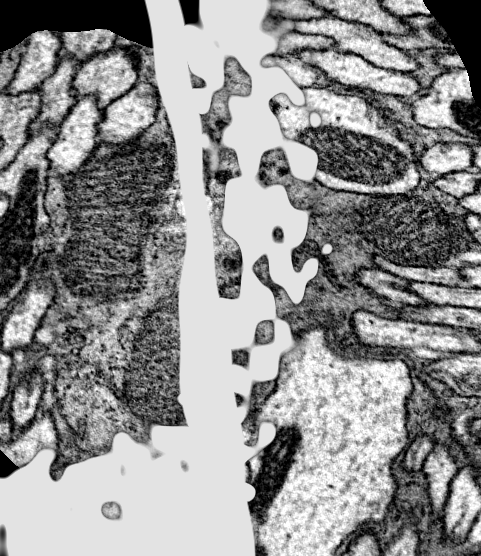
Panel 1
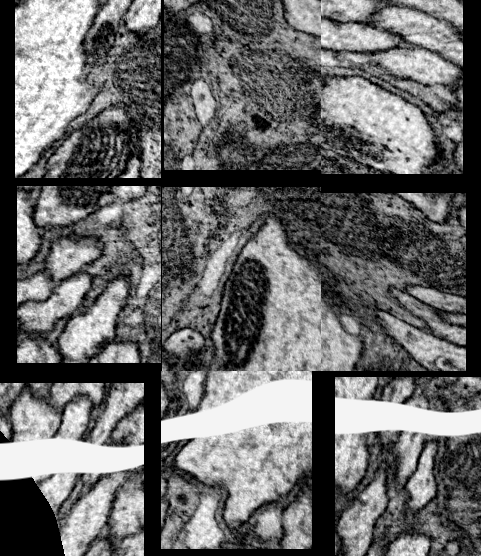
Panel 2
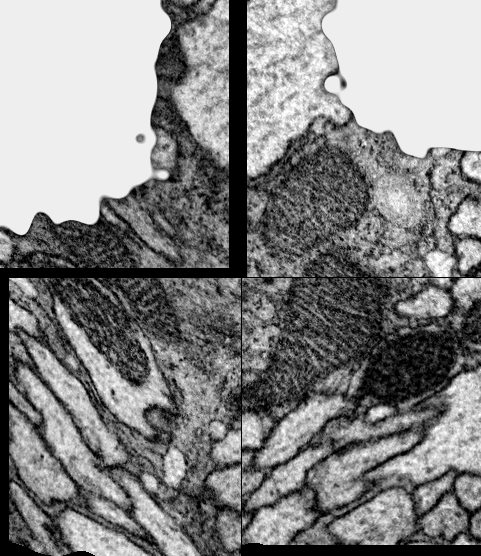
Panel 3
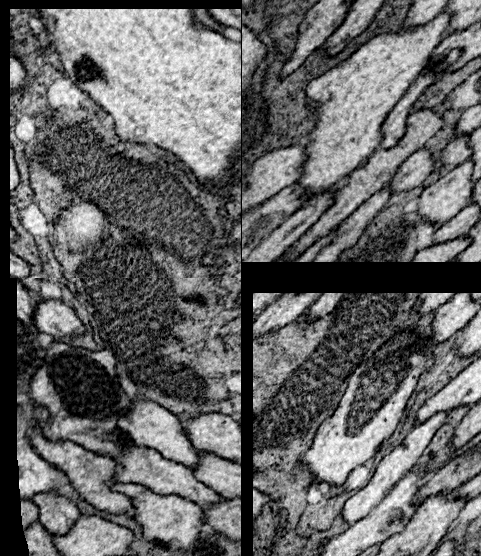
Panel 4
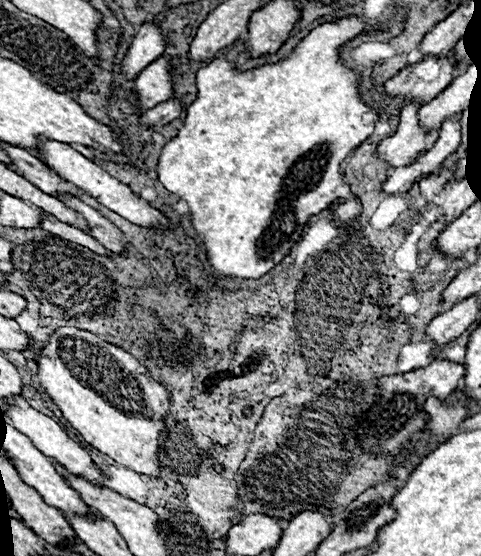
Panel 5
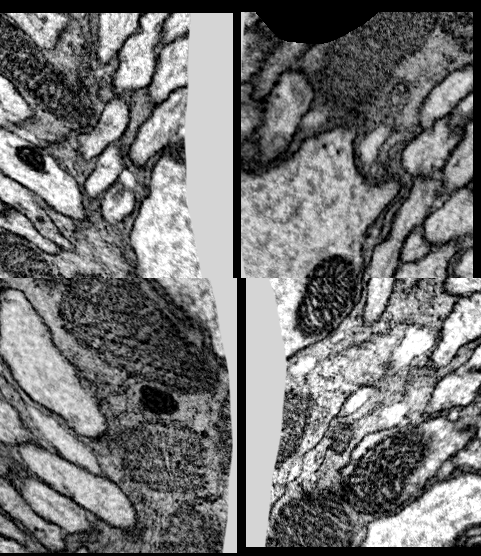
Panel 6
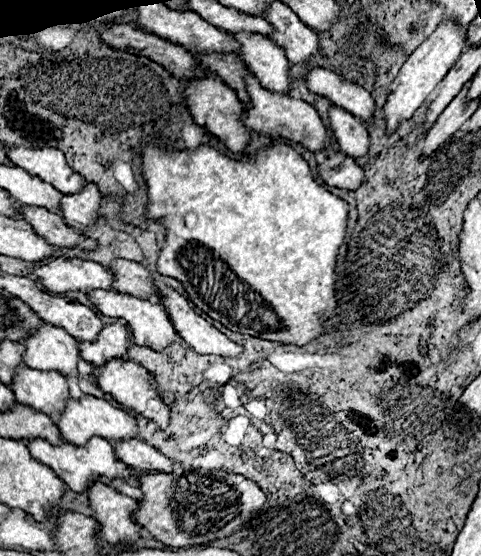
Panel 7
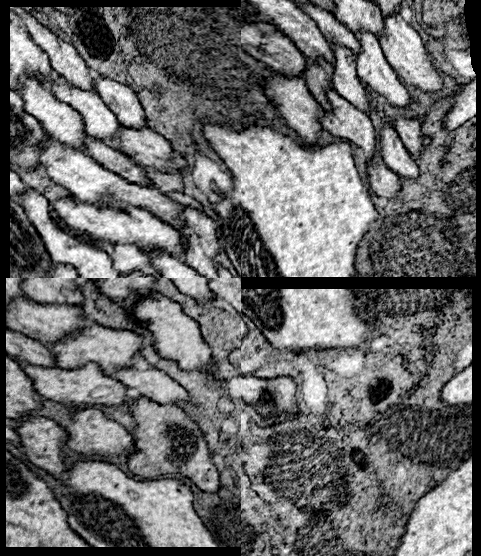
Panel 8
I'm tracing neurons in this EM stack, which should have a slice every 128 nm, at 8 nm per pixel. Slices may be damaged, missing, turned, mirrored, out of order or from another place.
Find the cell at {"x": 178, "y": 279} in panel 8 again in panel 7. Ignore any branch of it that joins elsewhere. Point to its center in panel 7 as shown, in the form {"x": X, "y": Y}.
{"x": 151, "y": 327}

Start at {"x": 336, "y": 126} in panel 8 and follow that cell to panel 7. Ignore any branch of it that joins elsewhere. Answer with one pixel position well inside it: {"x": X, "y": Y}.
{"x": 282, "y": 118}

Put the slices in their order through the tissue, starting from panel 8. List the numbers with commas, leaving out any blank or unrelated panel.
8, 7, 6, 2, 5, 1, 3, 4

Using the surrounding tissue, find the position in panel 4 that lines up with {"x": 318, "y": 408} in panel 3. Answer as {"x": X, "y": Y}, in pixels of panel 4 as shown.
{"x": 171, "y": 433}

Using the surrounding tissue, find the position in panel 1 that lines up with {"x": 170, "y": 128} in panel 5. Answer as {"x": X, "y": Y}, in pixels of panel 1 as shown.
{"x": 419, "y": 414}

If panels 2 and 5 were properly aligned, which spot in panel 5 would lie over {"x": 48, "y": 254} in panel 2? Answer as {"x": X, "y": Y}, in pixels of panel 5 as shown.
{"x": 451, "y": 349}

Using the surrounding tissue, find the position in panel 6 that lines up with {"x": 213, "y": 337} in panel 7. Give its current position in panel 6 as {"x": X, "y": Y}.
{"x": 348, "y": 336}

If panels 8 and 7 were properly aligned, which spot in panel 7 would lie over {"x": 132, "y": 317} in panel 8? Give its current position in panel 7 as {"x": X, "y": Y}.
{"x": 139, "y": 397}

